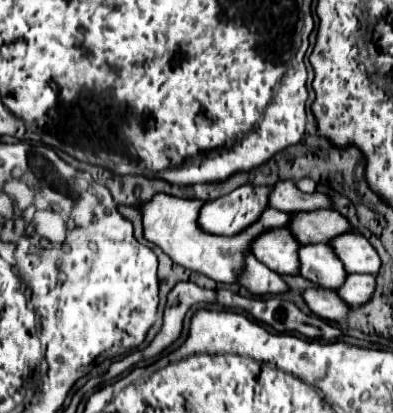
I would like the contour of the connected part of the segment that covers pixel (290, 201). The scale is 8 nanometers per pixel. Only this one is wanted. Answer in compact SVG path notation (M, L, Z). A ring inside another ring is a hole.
M277 182L275 192L271 192L271 206L295 214L295 212L313 212L319 208L333 208L333 200L329 194L323 192L313 192L313 194L303 194L295 188L293 182Z

